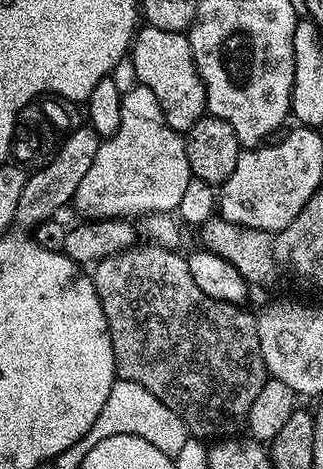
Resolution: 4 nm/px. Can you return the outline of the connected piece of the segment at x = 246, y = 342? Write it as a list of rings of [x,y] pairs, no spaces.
[[[137,243],[118,255],[97,261],[90,273],[106,315],[117,378],[138,383],[146,387],[150,395],[162,399],[162,403],[186,423],[193,438],[227,439],[239,434],[248,424],[250,407],[254,407],[258,391],[262,391],[270,377],[263,362],[257,314],[244,305],[210,299],[210,295],[194,283],[183,252],[148,244]]]

